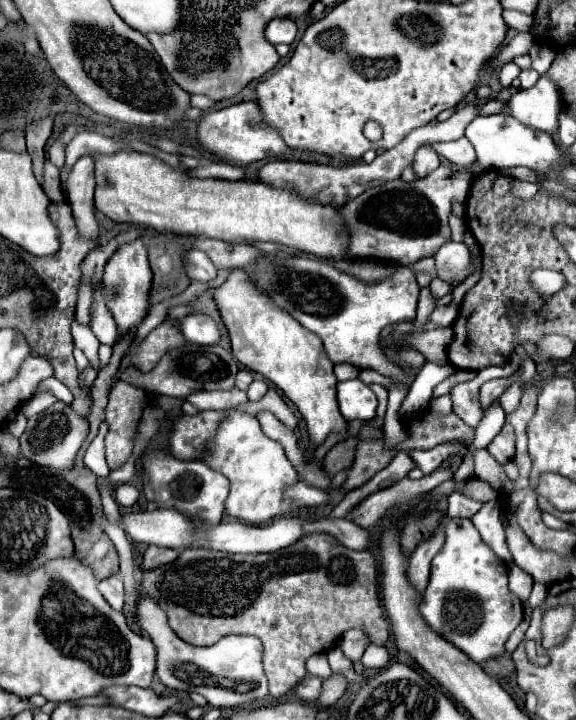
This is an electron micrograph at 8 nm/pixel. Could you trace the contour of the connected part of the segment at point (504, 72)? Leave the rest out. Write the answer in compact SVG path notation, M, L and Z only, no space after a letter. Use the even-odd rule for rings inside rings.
M509 62L509 64L505 64L503 68L501 68L501 72L499 72L499 82L501 82L501 86L511 86L511 82L519 76L519 72L521 72L521 68L515 64L515 62Z

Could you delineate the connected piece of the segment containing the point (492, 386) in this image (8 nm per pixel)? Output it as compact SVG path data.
M515 372L515 376L509 376L509 378L499 378L499 380L489 380L481 386L481 404L483 408L489 408L489 404L493 400L497 400L513 382L517 382L521 376L521 372Z

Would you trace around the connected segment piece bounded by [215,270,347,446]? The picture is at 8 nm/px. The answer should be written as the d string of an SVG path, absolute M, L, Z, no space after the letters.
M233 270L227 276L225 284L215 290L215 300L231 336L233 356L283 390L307 422L309 442L313 446L321 446L329 434L345 438L347 420L341 416L335 398L337 378L333 374L333 362L327 358L321 340L285 310L277 308L269 296L257 292L243 270Z

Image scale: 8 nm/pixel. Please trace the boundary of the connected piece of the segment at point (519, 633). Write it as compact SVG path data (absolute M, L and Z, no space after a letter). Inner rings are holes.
M529 607L524 608L524 618L520 625L511 633L506 644L505 649L507 652L512 653L519 643L523 640L525 633L529 627L532 609Z

